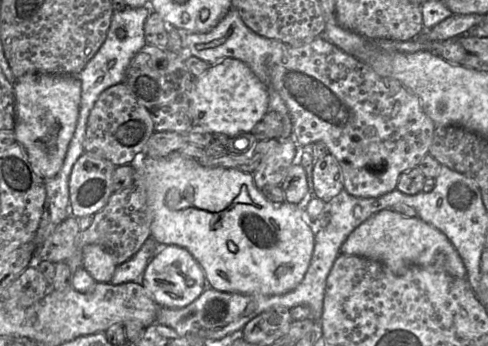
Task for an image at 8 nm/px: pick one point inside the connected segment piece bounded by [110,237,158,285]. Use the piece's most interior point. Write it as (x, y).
(132, 270)

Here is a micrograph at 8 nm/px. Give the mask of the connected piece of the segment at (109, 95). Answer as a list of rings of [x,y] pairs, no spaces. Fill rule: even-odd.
[[[119,83],[104,90],[91,110],[87,120],[84,150],[115,166],[130,164],[154,132],[150,112],[137,101],[124,83]]]

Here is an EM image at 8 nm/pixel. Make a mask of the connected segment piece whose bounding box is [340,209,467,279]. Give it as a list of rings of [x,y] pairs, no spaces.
[[[384,209],[356,227],[341,245],[340,253],[377,260],[396,275],[405,274],[413,266],[432,264],[437,254],[444,254],[444,265],[440,266],[455,277],[467,279],[463,260],[445,234],[417,215],[406,217],[392,209]]]

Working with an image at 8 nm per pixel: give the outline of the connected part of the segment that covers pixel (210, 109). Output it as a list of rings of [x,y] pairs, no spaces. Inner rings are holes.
[[[225,58],[212,64],[203,75],[193,78],[189,102],[194,124],[228,137],[252,132],[269,110],[267,87],[246,63],[235,58]]]

